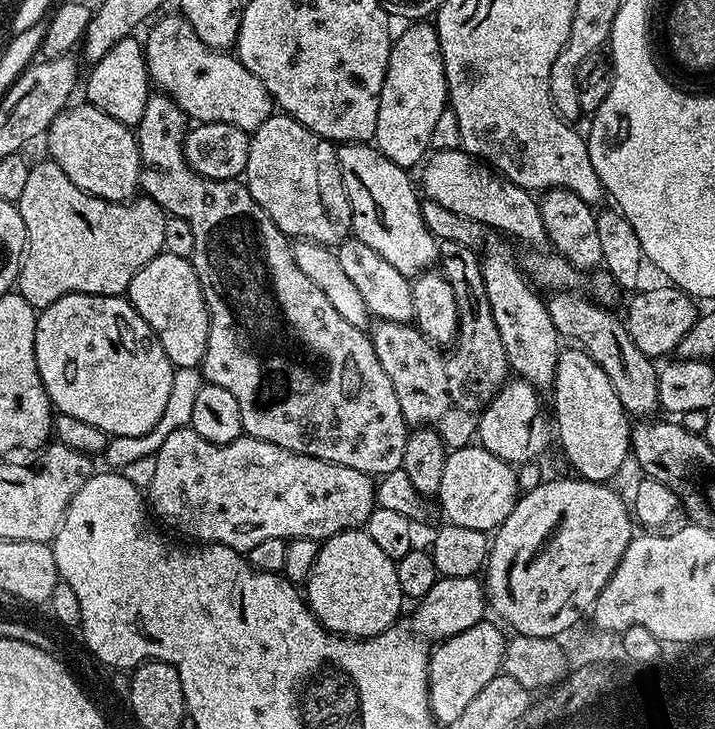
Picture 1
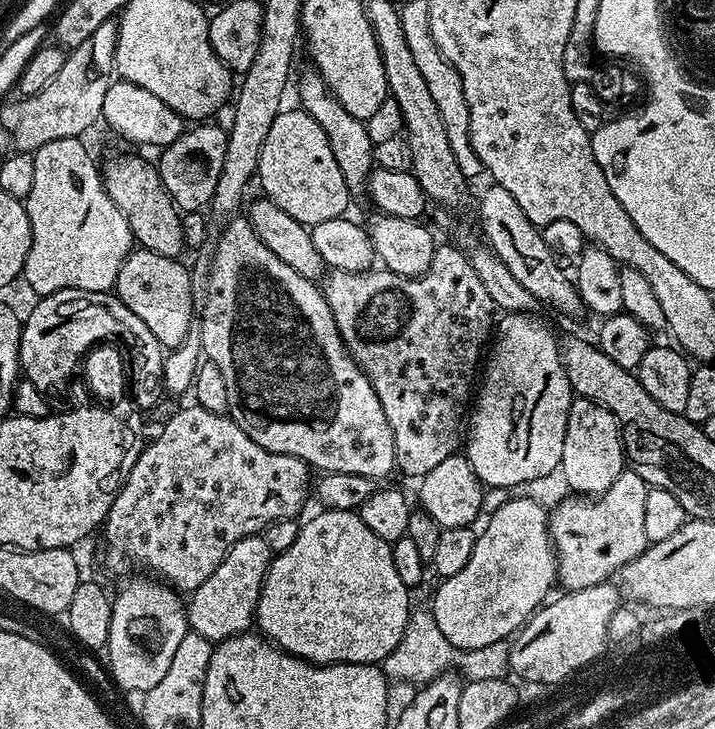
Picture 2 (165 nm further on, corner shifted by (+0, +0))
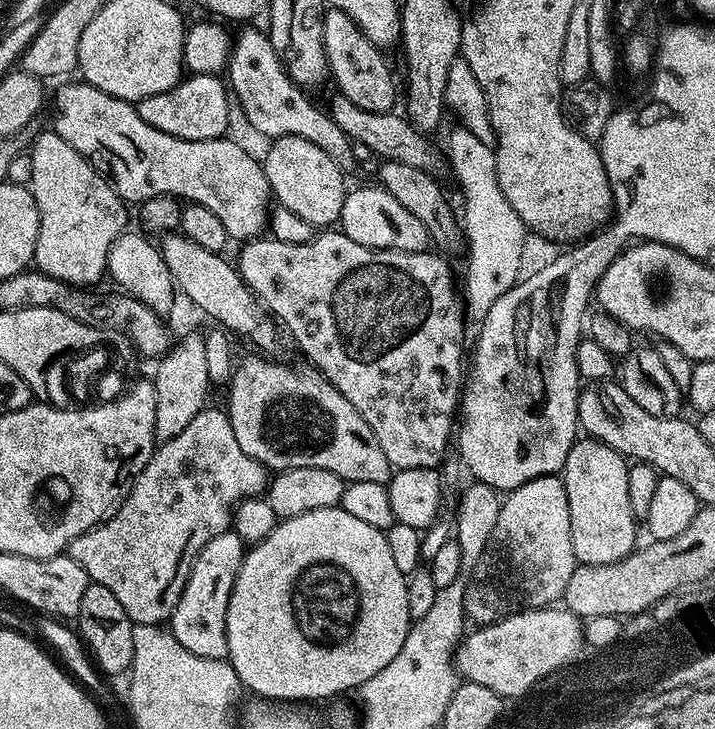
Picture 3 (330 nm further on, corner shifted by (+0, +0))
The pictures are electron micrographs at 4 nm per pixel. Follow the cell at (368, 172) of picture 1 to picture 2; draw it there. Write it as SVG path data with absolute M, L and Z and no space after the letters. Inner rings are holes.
M309 70L309 72L301 74L300 85L297 86L296 92L300 95L299 107L308 112L310 118L314 118L314 122L318 122L318 126L322 126L322 130L330 142L330 150L334 150L338 170L342 170L349 193L363 193L368 183L368 175L371 174L374 167L374 161L372 161L374 145L368 133L367 123L354 118L354 114L346 114L342 104L329 90L326 81L315 70Z

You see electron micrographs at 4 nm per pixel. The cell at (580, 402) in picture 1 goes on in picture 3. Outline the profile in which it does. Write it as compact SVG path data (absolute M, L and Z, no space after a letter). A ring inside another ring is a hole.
M591 438L577 439L566 455L562 479L570 510L570 538L574 542L574 554L580 564L613 564L626 558L637 547L634 520L636 516L632 511L628 485L629 467L629 461L622 454L618 454L618 450Z

